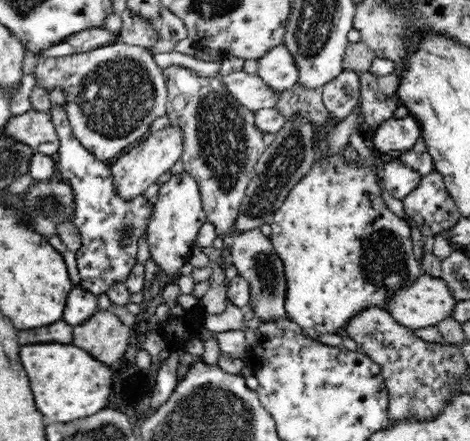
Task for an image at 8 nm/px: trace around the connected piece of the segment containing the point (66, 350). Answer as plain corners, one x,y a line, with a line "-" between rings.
62,343
24,345
20,349
20,357
32,383
36,407
48,423
68,423
108,407
108,397
112,393
112,371
80,347

